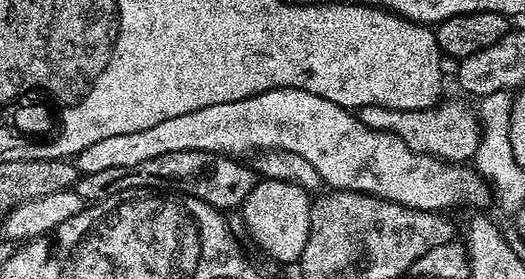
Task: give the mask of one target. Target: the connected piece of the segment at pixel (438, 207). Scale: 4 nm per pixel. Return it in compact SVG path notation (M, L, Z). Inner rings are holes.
M269 89L246 99L238 99L230 103L214 103L202 107L198 111L190 111L186 115L178 115L174 119L166 119L162 123L154 123L154 127L146 127L146 131L130 131L130 135L109 135L98 143L90 143L74 158L74 164L81 174L94 171L106 171L110 167L134 167L154 155L165 154L166 151L210 151L225 155L244 155L251 149L267 151L281 149L294 151L294 155L302 155L318 175L322 175L325 186L332 189L345 189L355 193L365 193L381 197L394 203L402 203L411 209L427 209L429 211L449 211L454 205L484 205L490 201L488 181L480 176L475 168L464 163L453 163L428 153L419 153L393 133L383 133L371 129L361 123L355 112L341 107L338 103L330 103L324 95L310 95L310 91L301 89Z

